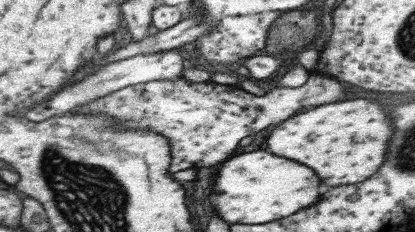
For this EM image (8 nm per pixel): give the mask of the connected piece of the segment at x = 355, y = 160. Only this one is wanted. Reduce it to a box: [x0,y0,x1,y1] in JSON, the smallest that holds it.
[267,100,391,186]

